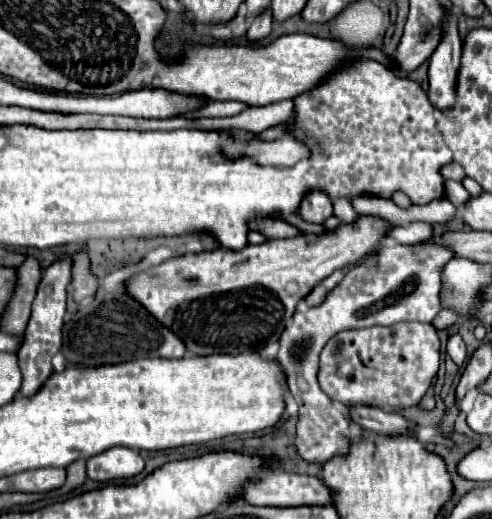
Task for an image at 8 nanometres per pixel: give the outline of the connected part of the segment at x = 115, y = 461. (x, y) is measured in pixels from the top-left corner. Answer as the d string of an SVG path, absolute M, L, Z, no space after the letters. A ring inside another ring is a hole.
M110 448L86 462L88 478L96 482L108 482L114 478L130 478L144 470L144 460L138 450L132 448Z

